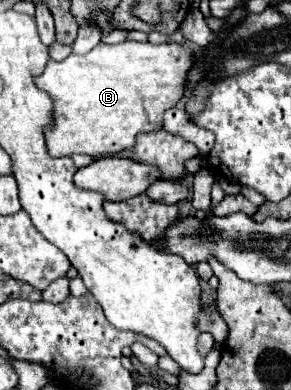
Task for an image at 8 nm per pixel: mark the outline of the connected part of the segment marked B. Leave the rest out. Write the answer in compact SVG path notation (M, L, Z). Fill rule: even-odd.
M121 42L121 44L97 44L91 52L79 56L69 54L65 60L49 60L43 74L35 78L39 90L47 92L53 100L53 124L45 128L47 150L51 156L89 154L93 158L113 156L129 150L135 144L139 132L151 132L161 128L163 112L177 106L183 98L183 80L193 64L193 48L181 44L151 44L151 42Z

